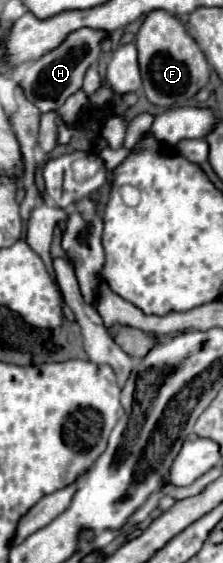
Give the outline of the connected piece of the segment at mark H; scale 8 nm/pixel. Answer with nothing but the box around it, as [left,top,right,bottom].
[26,28,106,112]

